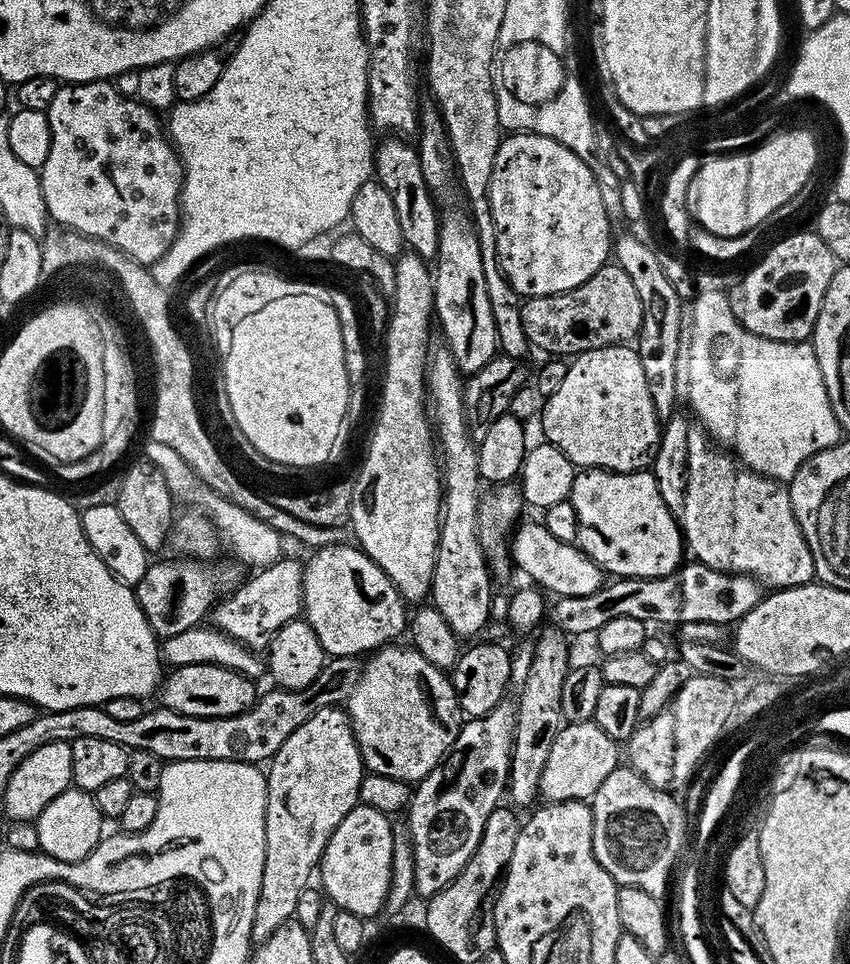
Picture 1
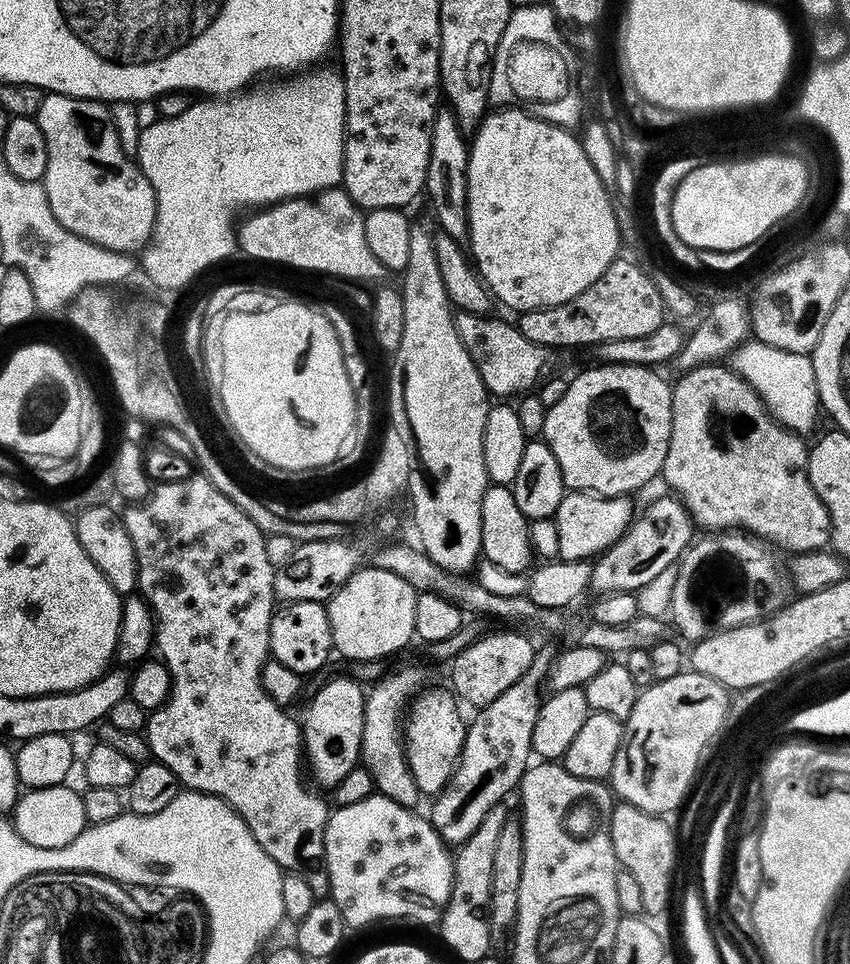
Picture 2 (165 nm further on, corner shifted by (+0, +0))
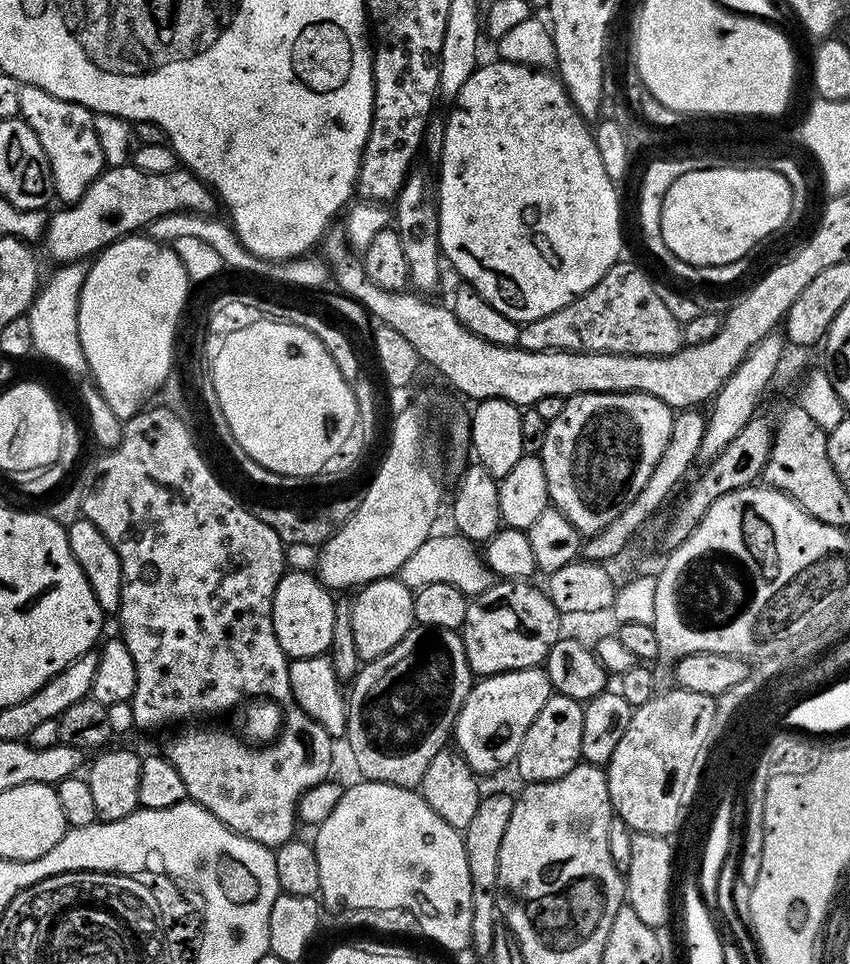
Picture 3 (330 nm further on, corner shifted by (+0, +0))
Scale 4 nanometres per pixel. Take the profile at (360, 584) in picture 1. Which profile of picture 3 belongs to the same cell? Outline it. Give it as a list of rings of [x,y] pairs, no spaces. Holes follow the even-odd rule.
[[[385,578],[363,585],[356,594],[352,600],[354,646],[358,646],[361,661],[367,662],[393,650],[414,627],[416,624],[412,601],[414,592],[398,578]]]

